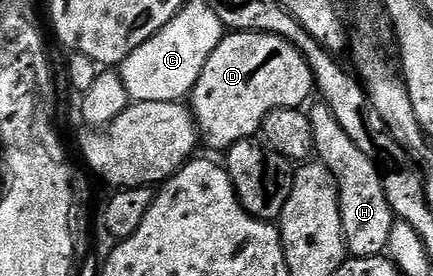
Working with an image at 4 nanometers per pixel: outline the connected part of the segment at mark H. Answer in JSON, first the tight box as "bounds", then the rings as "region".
{"bounds":[309,105,397,257],"region":[[[313,105],[309,109],[315,140],[313,153],[333,175],[335,186],[339,189],[341,227],[348,254],[351,257],[380,256],[386,250],[391,224],[397,218],[389,207],[389,199],[385,199],[385,187],[379,178],[379,168],[371,162],[369,155],[359,150],[357,143],[353,143],[349,135],[345,135],[345,131],[341,131],[337,119],[333,119],[326,105]]]}

